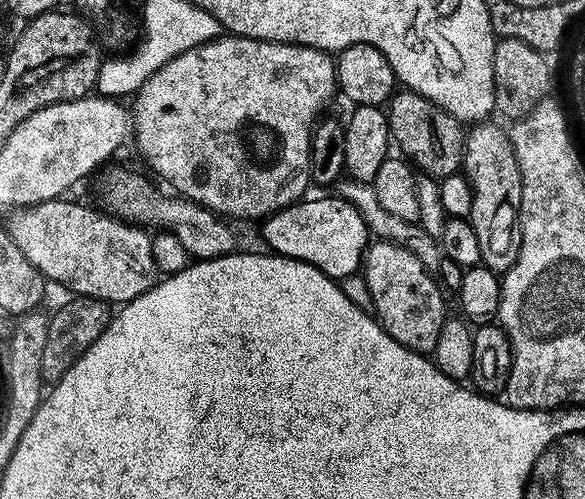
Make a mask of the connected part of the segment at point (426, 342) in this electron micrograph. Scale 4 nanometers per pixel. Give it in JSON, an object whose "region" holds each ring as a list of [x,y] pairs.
{"region":[[[376,239],[368,243],[367,251],[363,253],[361,265],[361,277],[367,283],[367,292],[371,295],[370,307],[373,315],[379,321],[380,326],[401,346],[405,346],[414,352],[431,354],[437,346],[438,334],[441,333],[445,313],[443,313],[443,292],[435,285],[432,273],[409,250],[405,250],[399,244],[390,244],[388,240]]]}

